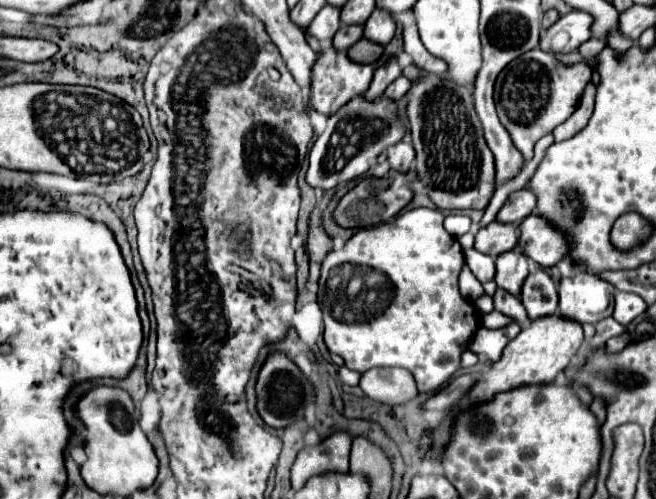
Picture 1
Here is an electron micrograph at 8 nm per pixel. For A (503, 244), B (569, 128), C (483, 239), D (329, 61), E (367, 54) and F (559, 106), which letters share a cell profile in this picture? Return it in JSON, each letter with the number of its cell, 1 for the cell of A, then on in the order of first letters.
{"A":1,"B":2,"C":1,"D":3,"E":4,"F":5}

